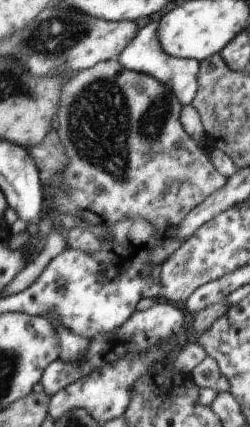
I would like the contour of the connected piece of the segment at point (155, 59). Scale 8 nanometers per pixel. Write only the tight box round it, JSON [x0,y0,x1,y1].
[117,16,200,105]

